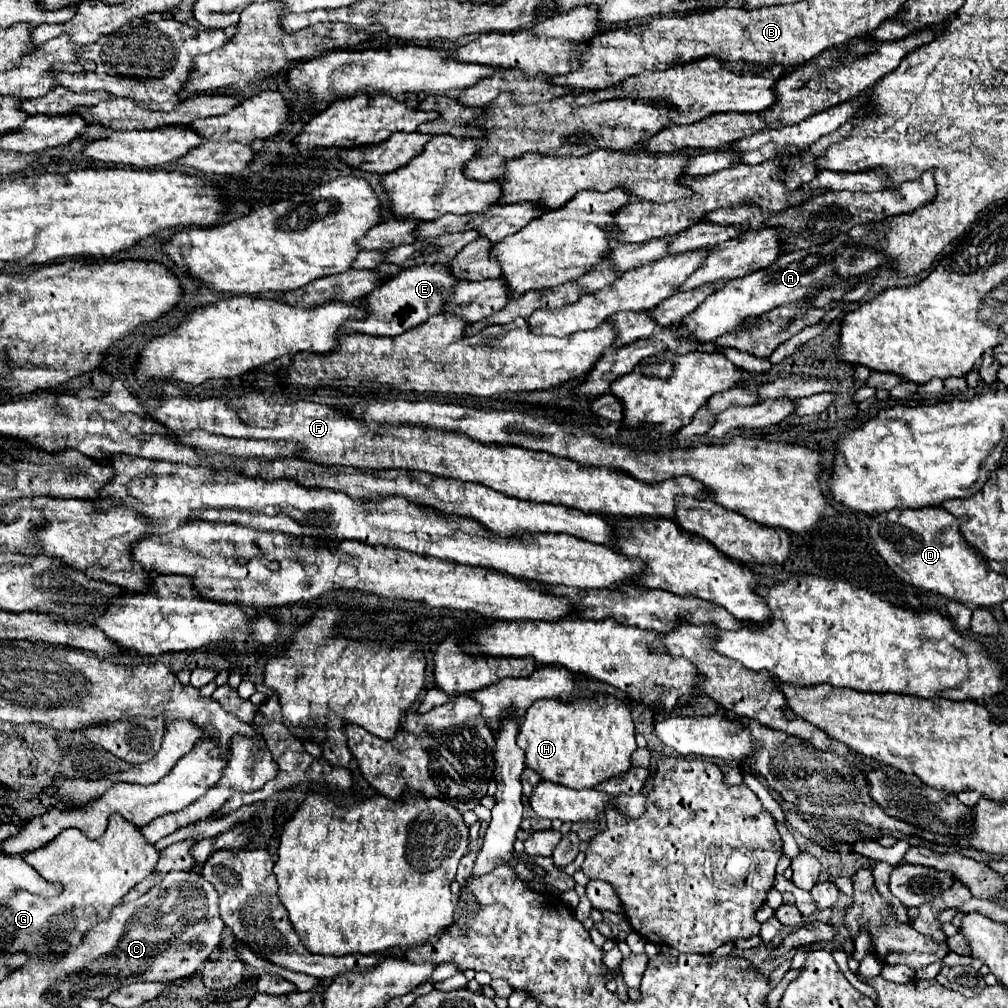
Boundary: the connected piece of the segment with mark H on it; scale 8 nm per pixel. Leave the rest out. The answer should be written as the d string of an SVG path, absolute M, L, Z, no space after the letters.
M612 696L568 702L536 700L520 724L518 746L526 752L524 766L538 772L542 780L570 788L594 788L632 768L630 756L636 750L634 722L630 710Z

